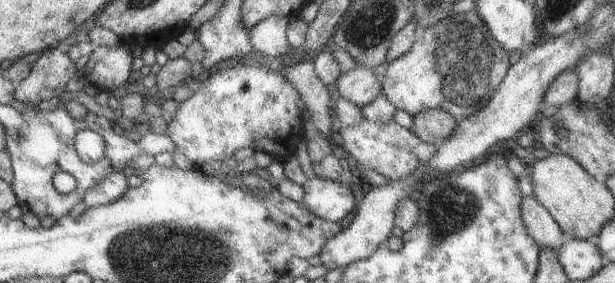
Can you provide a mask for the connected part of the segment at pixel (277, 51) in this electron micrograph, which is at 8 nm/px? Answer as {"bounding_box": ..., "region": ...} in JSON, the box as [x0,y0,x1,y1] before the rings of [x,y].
{"bounding_box":[247,16,292,61],"region":[[[286,16],[262,18],[247,33],[252,51],[261,53],[263,61],[270,57],[276,57],[279,60],[292,48],[285,39],[287,24],[288,17]]]}

